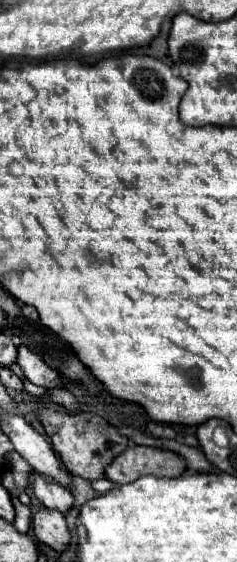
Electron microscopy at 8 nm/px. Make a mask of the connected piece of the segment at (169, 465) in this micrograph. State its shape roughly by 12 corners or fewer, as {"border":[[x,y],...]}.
{"border":[[129,446],[105,468],[127,484],[145,474],[177,478],[185,460],[175,452]]}

